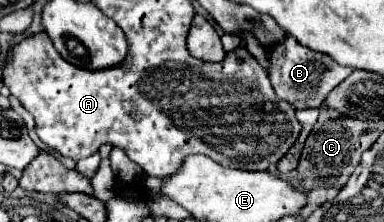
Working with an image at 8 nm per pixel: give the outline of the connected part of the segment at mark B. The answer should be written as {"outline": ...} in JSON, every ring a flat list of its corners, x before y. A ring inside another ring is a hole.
{"outline":[[286,35,286,41,282,41,278,49,264,49,264,51,268,55,268,75,276,95,294,105,294,109,320,107,326,95,352,73,350,67,338,65,332,57,326,57,324,53,314,53,314,49,306,49,290,35]]}

